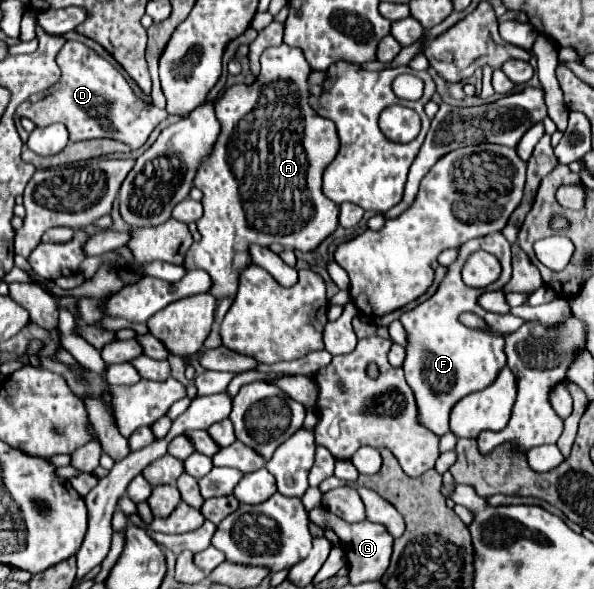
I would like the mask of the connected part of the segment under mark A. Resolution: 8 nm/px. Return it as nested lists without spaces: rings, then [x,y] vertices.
[[[285,44],[267,48],[261,54],[261,78],[245,86],[243,94],[229,94],[229,88],[215,100],[215,116],[221,132],[213,150],[199,162],[193,184],[203,192],[203,216],[197,222],[201,234],[199,244],[193,244],[185,256],[185,270],[205,270],[211,276],[209,294],[215,300],[233,298],[237,292],[237,278],[243,268],[251,264],[249,244],[269,246],[273,242],[297,248],[301,252],[315,250],[337,228],[337,206],[323,198],[321,174],[339,150],[335,124],[319,118],[309,106],[307,76],[311,68],[301,50]]]

